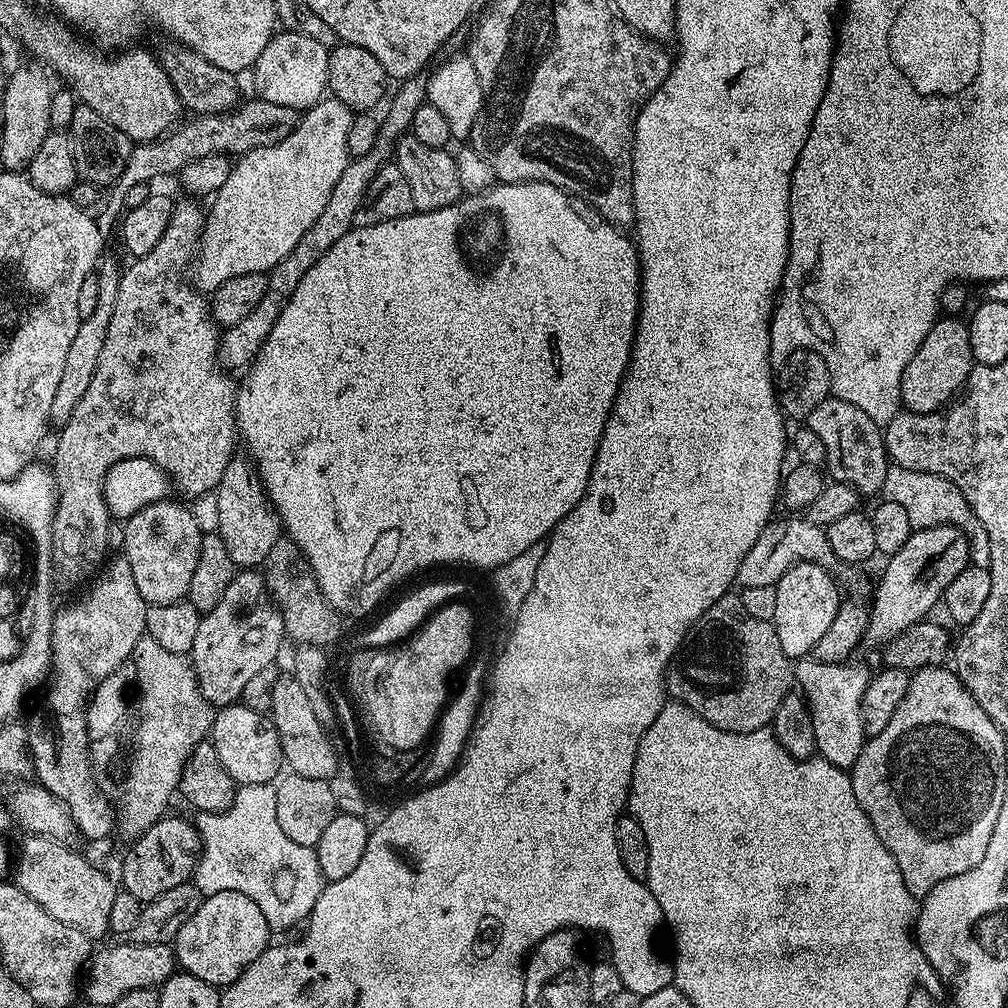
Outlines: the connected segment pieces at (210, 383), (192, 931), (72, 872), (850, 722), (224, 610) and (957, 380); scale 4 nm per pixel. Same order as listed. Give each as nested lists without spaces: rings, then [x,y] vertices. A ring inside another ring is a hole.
[[[192,198],[184,200],[175,205],[172,209],[172,217],[166,226],[166,234],[158,240],[158,246],[150,250],[150,254],[137,256],[131,261],[132,265],[125,267],[121,271],[120,285],[118,286],[118,300],[115,303],[114,314],[111,315],[110,328],[106,333],[105,346],[102,348],[102,354],[98,359],[98,366],[94,372],[94,378],[90,381],[90,386],[86,389],[86,394],[78,402],[71,420],[64,424],[68,432],[63,428],[59,429],[59,434],[64,440],[100,440],[100,444],[112,444],[116,452],[124,452],[124,458],[131,456],[145,456],[150,458],[155,464],[159,464],[168,476],[169,481],[180,492],[185,492],[188,496],[204,496],[215,493],[216,488],[222,482],[222,474],[226,474],[226,466],[234,458],[232,452],[232,443],[237,443],[238,433],[236,431],[236,394],[237,385],[232,385],[233,377],[225,372],[220,366],[218,359],[218,349],[220,346],[221,333],[218,331],[218,325],[212,318],[210,304],[207,299],[184,275],[189,275],[190,265],[195,261],[196,253],[200,247],[200,238],[204,234],[204,222],[206,219],[205,209],[199,208],[197,201]]]
[[[222,890],[201,899],[198,910],[178,930],[174,941],[174,959],[181,969],[202,982],[210,982],[223,990],[244,973],[246,966],[270,947],[270,933],[266,917],[258,905],[250,902],[238,890]]]
[[[28,834],[23,838],[20,861],[14,864],[15,884],[31,900],[38,902],[46,914],[54,914],[58,922],[66,922],[66,926],[82,930],[82,934],[86,934],[89,940],[99,942],[104,935],[108,936],[110,910],[113,909],[118,891],[117,881],[112,881],[102,869],[95,868],[86,857],[80,856],[79,851],[68,849],[49,837]]]
[[[800,658],[794,664],[794,680],[808,704],[819,759],[845,770],[851,769],[858,754],[862,754],[866,739],[864,695],[870,672],[856,663],[824,664],[815,658]]]
[[[256,570],[237,571],[218,606],[203,613],[198,622],[190,663],[202,694],[213,706],[237,703],[243,697],[246,682],[277,663],[280,643],[285,640],[284,619],[272,603],[263,575]]]
[[[960,318],[937,319],[902,374],[901,405],[910,412],[941,411],[963,389],[973,366],[967,323]]]

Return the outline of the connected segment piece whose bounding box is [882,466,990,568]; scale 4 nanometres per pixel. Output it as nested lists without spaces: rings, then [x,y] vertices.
[[[889,467],[885,484],[882,489],[883,499],[898,502],[910,517],[910,526],[913,530],[933,528],[934,526],[954,526],[968,539],[968,558],[971,564],[979,568],[987,568],[990,562],[990,542],[986,542],[986,530],[982,522],[974,518],[974,510],[962,498],[962,490],[954,486],[946,478],[929,472],[906,470],[905,468]]]

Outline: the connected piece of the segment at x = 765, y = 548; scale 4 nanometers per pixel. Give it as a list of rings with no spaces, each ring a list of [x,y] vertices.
[[[806,518],[788,519],[792,520],[773,519],[768,527],[762,530],[762,534],[758,534],[758,542],[754,542],[754,546],[750,546],[750,554],[746,554],[746,558],[742,558],[742,566],[738,566],[736,584],[740,588],[774,586],[782,578],[782,574],[786,574],[786,570],[790,570],[796,564],[820,564],[824,568],[831,569],[837,563],[834,550],[830,550],[827,531],[821,525],[811,524]]]

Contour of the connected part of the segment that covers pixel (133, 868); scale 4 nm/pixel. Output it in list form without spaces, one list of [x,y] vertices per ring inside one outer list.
[[[165,815],[141,836],[135,837],[131,841],[132,849],[124,856],[119,876],[122,888],[134,894],[141,902],[158,898],[179,884],[189,883],[196,870],[196,862],[200,858],[200,833],[191,819],[182,820],[172,815]]]

